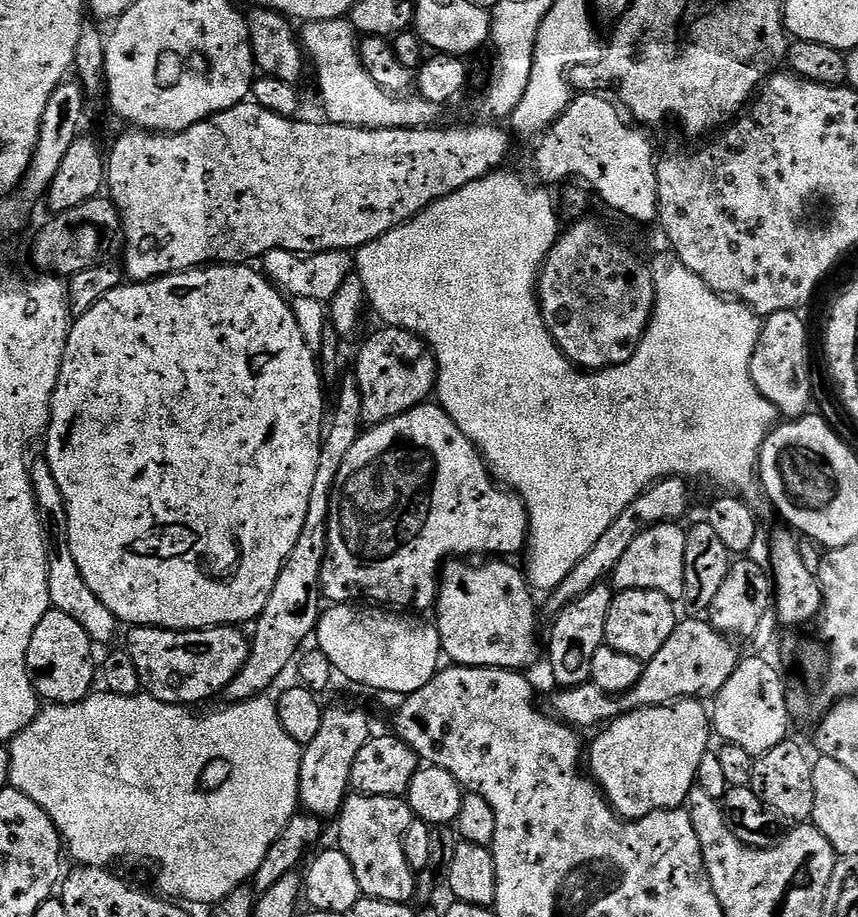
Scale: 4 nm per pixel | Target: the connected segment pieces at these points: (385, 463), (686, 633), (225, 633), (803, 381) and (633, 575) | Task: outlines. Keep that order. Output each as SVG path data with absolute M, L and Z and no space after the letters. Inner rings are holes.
M425 402L416 408L406 410L406 414L398 414L381 424L373 424L361 431L358 442L346 454L346 462L342 462L342 470L338 470L338 478L334 482L334 490L330 498L330 514L328 515L328 553L322 562L320 575L320 591L325 601L332 604L349 602L371 602L376 606L391 606L396 610L415 610L424 614L436 603L438 577L442 565L449 558L512 558L515 552L523 553L528 542L528 511L524 501L511 490L505 490L488 471L488 464L480 451L458 430L456 423L446 414L439 403Z
M681 619L677 623L674 634L670 634L670 638L666 638L666 646L662 646L662 650L658 650L658 654L654 654L654 658L645 663L642 678L628 692L624 692L620 696L612 696L608 692L598 690L598 686L594 686L590 682L577 688L560 688L552 696L551 715L577 730L585 730L584 728L596 730L618 719L625 712L634 711L635 708L654 704L672 704L676 700L700 700L705 698L704 696L715 698L722 690L722 686L726 686L726 682L730 682L730 674L734 674L734 670L740 664L742 653L732 645L735 643L729 637L719 632L714 625L709 624L707 619L688 619L692 620Z
M136 626L129 632L126 651L138 666L143 691L167 704L181 706L197 706L211 696L219 697L242 670L250 647L249 637L236 626L201 628L198 632Z
M799 311L775 312L763 321L750 362L750 374L758 391L784 418L805 415L812 404L812 360L808 357L808 328Z
M679 523L659 524L646 529L634 542L630 550L622 554L622 562L610 573L610 584L613 589L645 588L661 592L673 598L684 594L684 563L686 562L687 531Z

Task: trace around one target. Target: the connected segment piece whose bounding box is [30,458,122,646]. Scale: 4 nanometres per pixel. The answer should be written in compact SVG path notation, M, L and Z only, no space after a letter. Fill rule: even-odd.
M33 459L30 464L32 488L36 492L36 505L40 507L40 519L44 521L44 541L48 543L48 581L50 582L50 602L55 611L70 614L82 630L86 630L93 645L108 644L122 628L121 621L100 601L98 594L86 586L86 578L78 570L78 562L74 562L74 554L70 554L68 545L68 515L62 498L62 490L58 490L58 482L50 470L47 459Z

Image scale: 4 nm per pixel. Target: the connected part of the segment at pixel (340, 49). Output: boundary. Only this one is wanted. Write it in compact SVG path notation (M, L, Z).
M351 19L310 20L303 25L302 43L307 57L316 66L316 84L324 103L327 123L347 128L430 128L443 118L445 109L439 104L427 104L419 98L391 96L362 66L360 40Z

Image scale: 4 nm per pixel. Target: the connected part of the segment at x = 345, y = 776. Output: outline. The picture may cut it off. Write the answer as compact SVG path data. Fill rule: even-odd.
M324 708L318 738L303 745L300 758L300 804L305 813L327 818L335 817L344 799L350 794L354 758L370 739L368 716L360 708Z

